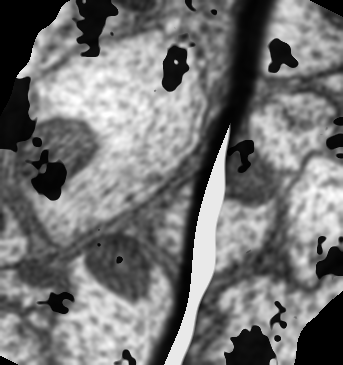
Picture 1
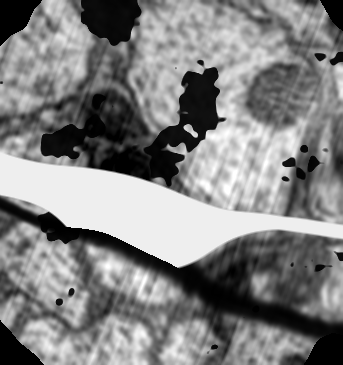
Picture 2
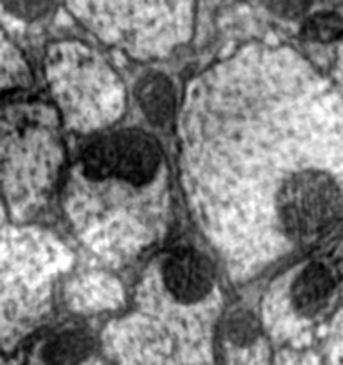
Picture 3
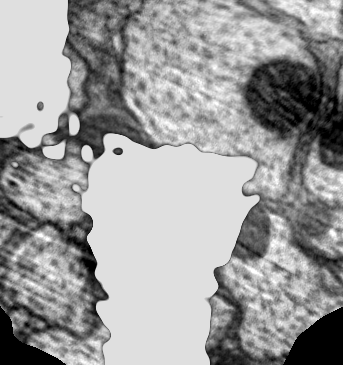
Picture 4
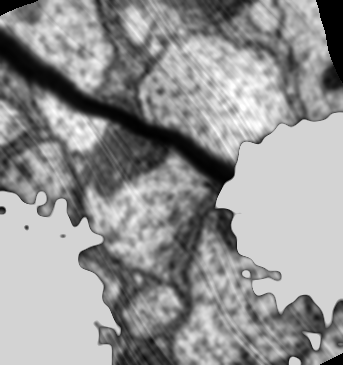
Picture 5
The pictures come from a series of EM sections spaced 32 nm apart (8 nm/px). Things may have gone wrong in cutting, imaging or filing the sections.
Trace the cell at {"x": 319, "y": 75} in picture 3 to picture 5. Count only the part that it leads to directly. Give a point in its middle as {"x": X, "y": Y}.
{"x": 232, "y": 150}

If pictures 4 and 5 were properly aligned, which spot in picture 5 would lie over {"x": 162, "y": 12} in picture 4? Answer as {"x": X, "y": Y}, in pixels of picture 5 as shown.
{"x": 209, "y": 54}

